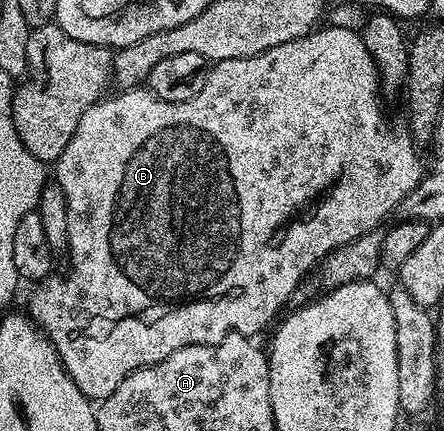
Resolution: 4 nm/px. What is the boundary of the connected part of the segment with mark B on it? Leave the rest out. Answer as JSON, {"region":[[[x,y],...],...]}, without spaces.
{"region":[[[325,25],[311,32],[307,37],[299,37],[295,41],[287,41],[287,45],[275,45],[275,49],[267,49],[263,53],[251,56],[250,59],[216,60],[209,67],[209,76],[205,78],[203,89],[199,89],[199,93],[195,93],[195,97],[191,97],[191,101],[172,103],[171,101],[163,101],[158,95],[154,95],[148,89],[125,89],[117,93],[121,95],[111,96],[112,94],[110,94],[108,97],[102,98],[95,105],[91,105],[87,109],[87,113],[83,113],[83,117],[79,121],[79,129],[75,129],[75,137],[71,137],[71,141],[67,141],[67,149],[63,149],[63,153],[57,158],[55,164],[55,170],[57,170],[55,182],[61,186],[63,193],[67,197],[67,237],[69,238],[67,258],[69,258],[70,271],[66,275],[54,273],[48,279],[40,280],[36,284],[37,292],[29,299],[27,314],[44,331],[46,337],[53,342],[61,358],[61,363],[71,377],[71,381],[75,381],[75,385],[79,385],[79,389],[88,399],[91,401],[106,399],[111,393],[115,393],[115,389],[119,389],[121,382],[131,373],[135,373],[141,367],[155,365],[159,361],[163,361],[171,353],[175,353],[175,349],[183,349],[191,345],[211,345],[212,343],[223,341],[223,337],[234,333],[257,337],[257,334],[269,322],[272,324],[282,314],[281,306],[292,297],[293,290],[300,285],[301,275],[307,274],[312,267],[314,270],[321,260],[330,251],[334,251],[336,247],[347,245],[351,241],[363,237],[368,231],[378,230],[382,226],[380,223],[389,214],[392,216],[396,212],[397,207],[403,201],[403,197],[407,197],[407,193],[411,193],[411,189],[415,189],[421,184],[421,180],[427,174],[427,167],[421,164],[421,155],[417,152],[419,150],[418,144],[410,132],[405,129],[397,132],[389,128],[389,123],[385,120],[384,113],[381,112],[381,99],[377,96],[377,90],[380,87],[383,87],[383,83],[379,78],[377,66],[367,45],[361,40],[360,34],[354,29],[343,29],[342,27]]]}

